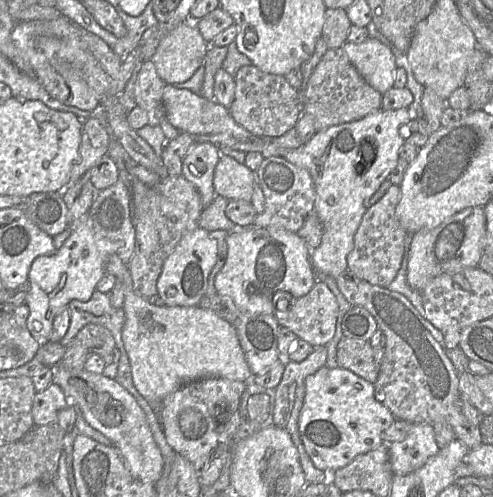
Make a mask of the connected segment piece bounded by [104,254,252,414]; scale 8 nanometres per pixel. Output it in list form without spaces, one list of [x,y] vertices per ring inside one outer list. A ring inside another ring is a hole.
[[[117,254],[105,259],[104,271],[115,276],[125,293],[122,340],[135,388],[159,413],[162,400],[195,380],[221,377],[245,382],[252,375],[235,328],[214,311],[198,306],[155,306],[133,287],[130,269]]]

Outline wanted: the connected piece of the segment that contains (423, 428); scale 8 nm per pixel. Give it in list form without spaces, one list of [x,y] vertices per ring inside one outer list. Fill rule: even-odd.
[[[412,424],[403,441],[389,445],[393,474],[404,476],[416,471],[440,449],[432,424]]]

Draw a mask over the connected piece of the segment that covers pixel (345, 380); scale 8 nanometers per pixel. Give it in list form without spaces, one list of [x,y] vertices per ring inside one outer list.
[[[324,366],[306,378],[305,387],[304,404],[299,416],[299,433],[317,469],[333,474],[334,471],[351,463],[357,456],[374,450],[384,443],[382,433],[396,418],[376,399],[373,383],[347,369]]]

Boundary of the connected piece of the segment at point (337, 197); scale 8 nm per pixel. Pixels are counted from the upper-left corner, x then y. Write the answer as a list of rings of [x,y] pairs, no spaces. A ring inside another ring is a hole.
[[[411,107],[378,109],[362,119],[318,131],[307,143],[283,157],[311,175],[315,187],[314,211],[323,225],[321,244],[313,250],[315,272],[332,278],[348,269],[347,257],[371,196],[396,167],[405,140],[403,128],[412,119]]]

